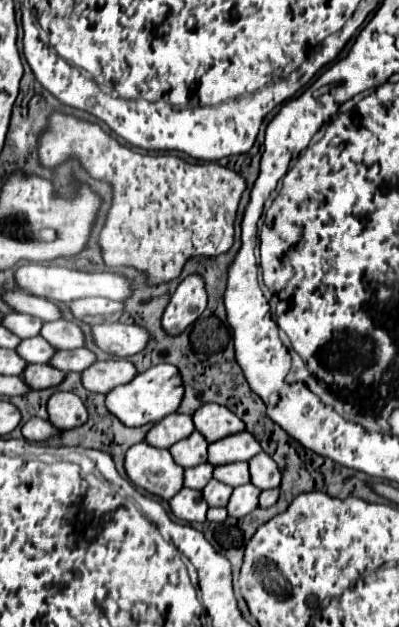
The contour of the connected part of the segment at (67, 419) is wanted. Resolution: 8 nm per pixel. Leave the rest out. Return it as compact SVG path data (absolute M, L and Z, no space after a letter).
M55 391L47 401L47 413L49 421L61 431L79 427L87 421L87 409L75 393Z

